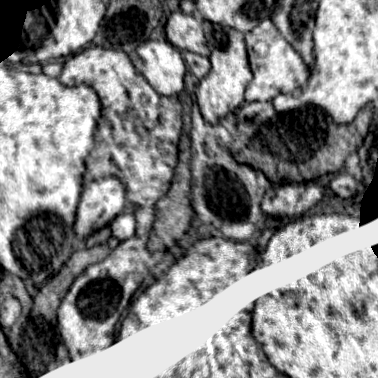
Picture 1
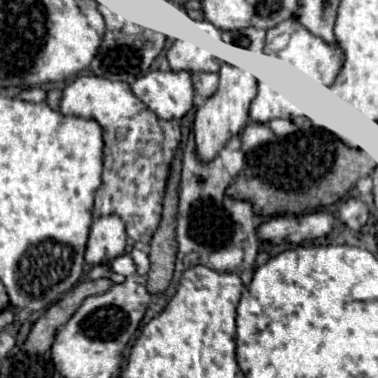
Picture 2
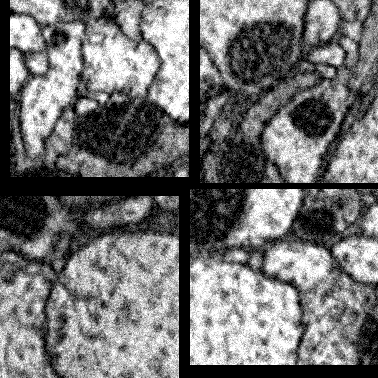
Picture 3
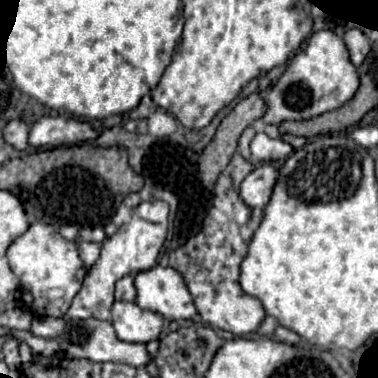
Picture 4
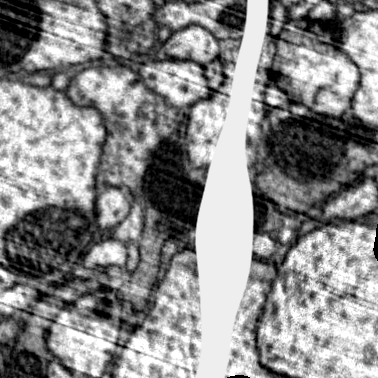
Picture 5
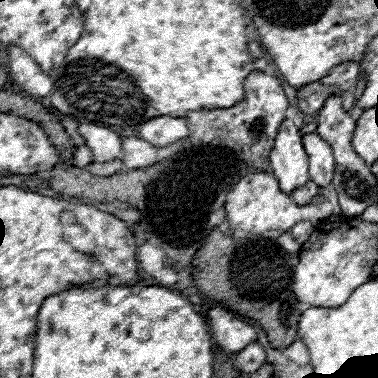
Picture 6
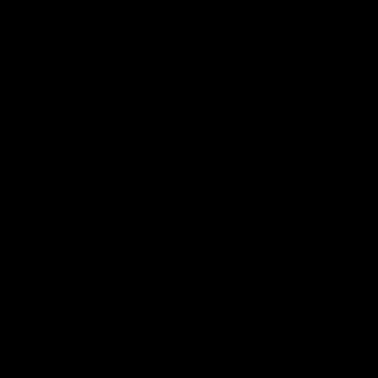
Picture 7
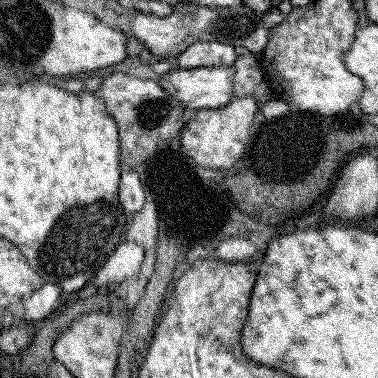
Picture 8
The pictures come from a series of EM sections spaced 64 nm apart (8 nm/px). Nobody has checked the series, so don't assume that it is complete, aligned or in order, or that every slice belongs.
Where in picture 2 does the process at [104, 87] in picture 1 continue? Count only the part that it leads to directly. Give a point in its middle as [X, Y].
[139, 148]

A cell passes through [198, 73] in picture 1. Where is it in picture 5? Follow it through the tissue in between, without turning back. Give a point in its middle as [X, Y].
[214, 72]

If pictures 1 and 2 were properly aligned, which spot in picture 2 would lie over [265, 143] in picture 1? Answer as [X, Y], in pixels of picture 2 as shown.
[262, 169]

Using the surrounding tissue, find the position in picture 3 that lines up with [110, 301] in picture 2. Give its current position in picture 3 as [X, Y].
[317, 94]

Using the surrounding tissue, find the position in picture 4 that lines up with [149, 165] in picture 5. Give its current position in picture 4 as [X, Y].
[208, 220]

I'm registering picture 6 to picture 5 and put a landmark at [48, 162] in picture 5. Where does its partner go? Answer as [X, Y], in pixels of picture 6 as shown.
[177, 71]

